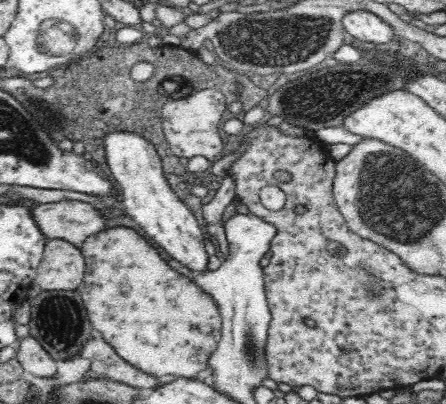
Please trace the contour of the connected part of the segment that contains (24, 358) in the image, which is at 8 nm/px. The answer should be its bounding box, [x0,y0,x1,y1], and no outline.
[17,336,58,378]

